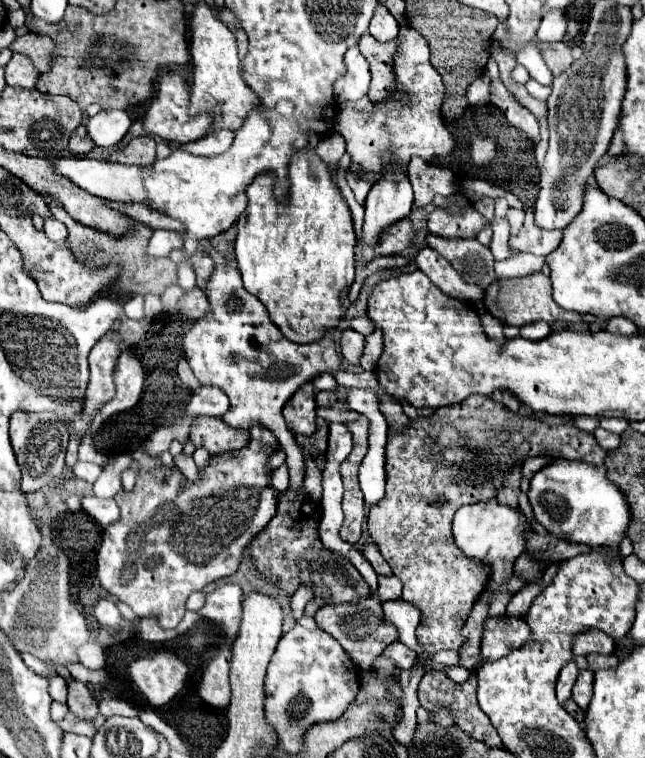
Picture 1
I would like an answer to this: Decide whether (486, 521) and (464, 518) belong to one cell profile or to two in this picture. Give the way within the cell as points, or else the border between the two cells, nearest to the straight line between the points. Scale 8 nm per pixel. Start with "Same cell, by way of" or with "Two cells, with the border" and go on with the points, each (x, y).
Same cell, by way of (473, 529)

